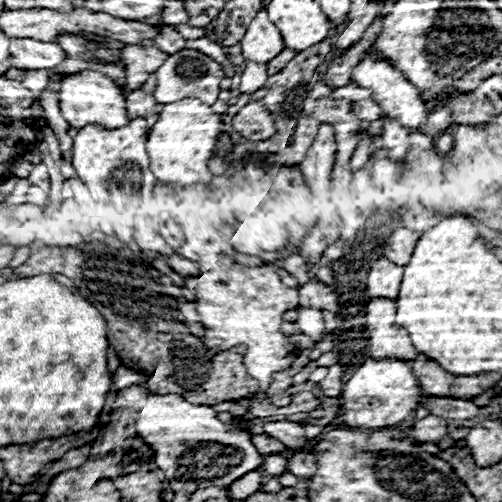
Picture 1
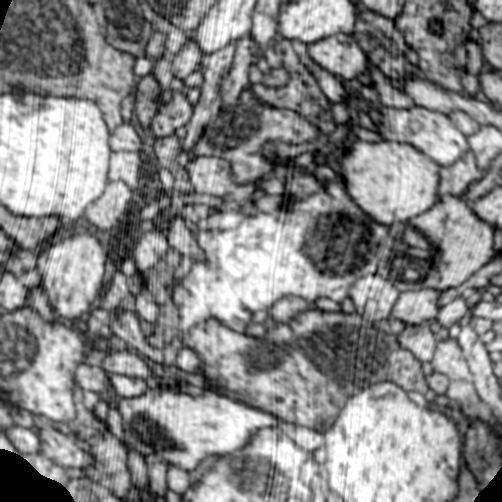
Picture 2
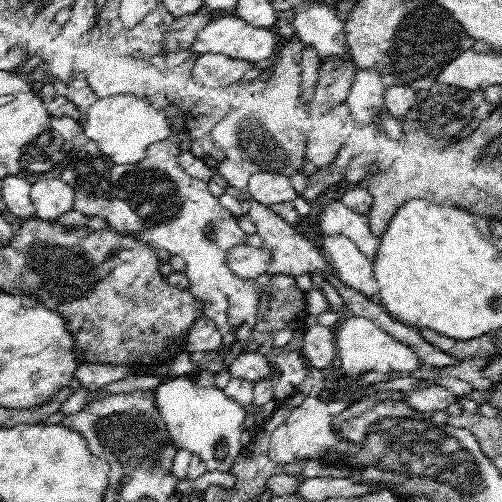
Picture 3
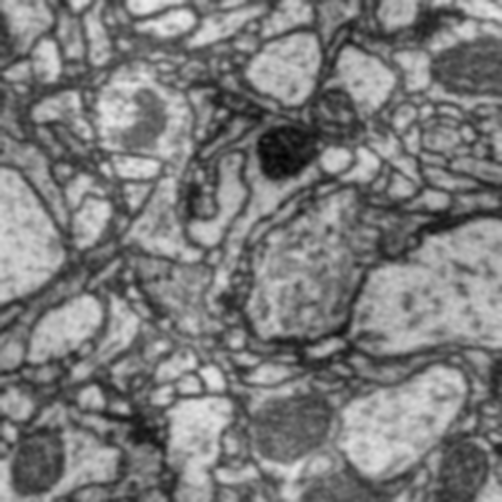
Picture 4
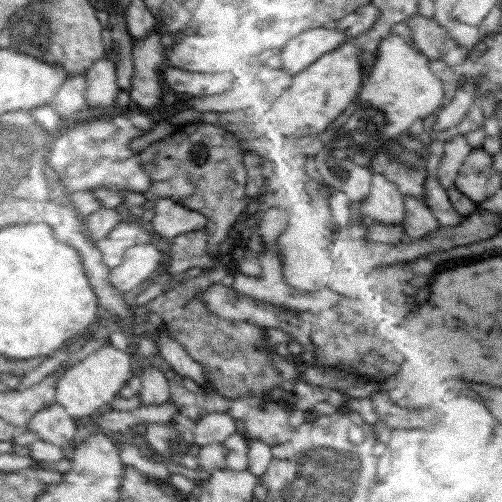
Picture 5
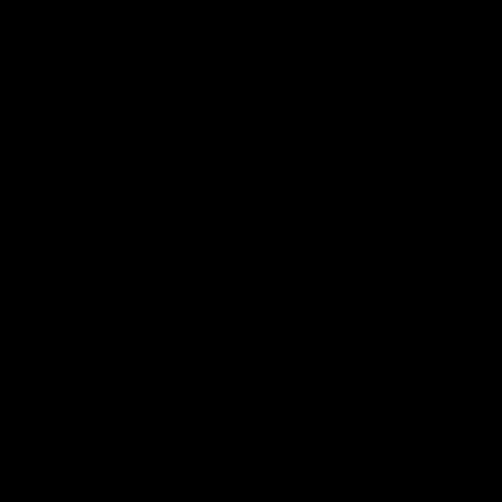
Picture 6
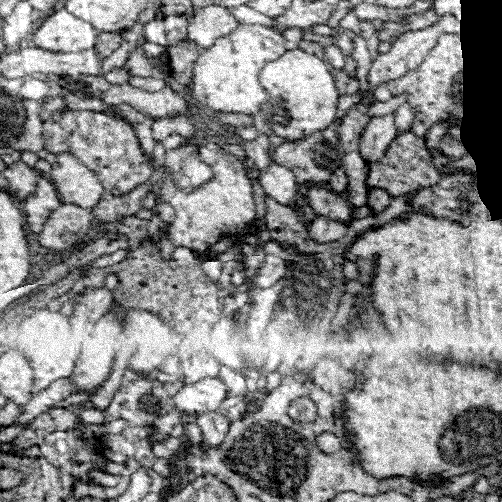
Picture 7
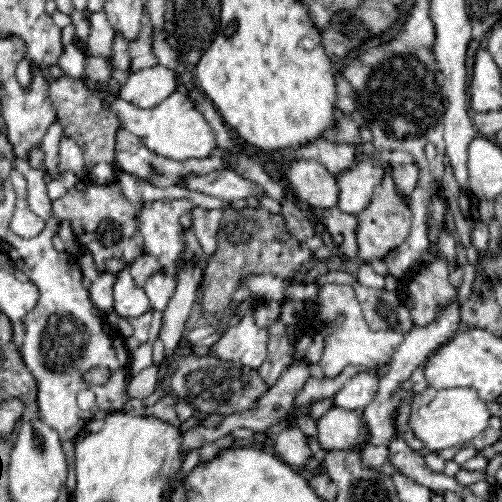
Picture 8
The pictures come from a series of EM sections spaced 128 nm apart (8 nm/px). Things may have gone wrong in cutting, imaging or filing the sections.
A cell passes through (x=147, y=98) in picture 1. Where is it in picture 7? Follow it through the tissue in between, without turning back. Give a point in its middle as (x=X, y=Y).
(x=304, y=13)

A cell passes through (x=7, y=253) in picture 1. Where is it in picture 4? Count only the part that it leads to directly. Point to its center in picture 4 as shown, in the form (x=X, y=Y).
(x=431, y=200)

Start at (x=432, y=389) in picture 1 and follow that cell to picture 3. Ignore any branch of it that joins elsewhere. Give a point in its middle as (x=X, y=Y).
(x=496, y=341)

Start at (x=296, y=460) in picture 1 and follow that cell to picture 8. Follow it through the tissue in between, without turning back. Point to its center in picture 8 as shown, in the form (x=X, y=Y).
(x=130, y=302)

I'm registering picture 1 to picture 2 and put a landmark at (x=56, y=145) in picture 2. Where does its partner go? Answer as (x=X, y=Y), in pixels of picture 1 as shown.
(x=461, y=280)

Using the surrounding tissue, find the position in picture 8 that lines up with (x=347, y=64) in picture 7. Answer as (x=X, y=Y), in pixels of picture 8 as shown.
(x=470, y=461)

